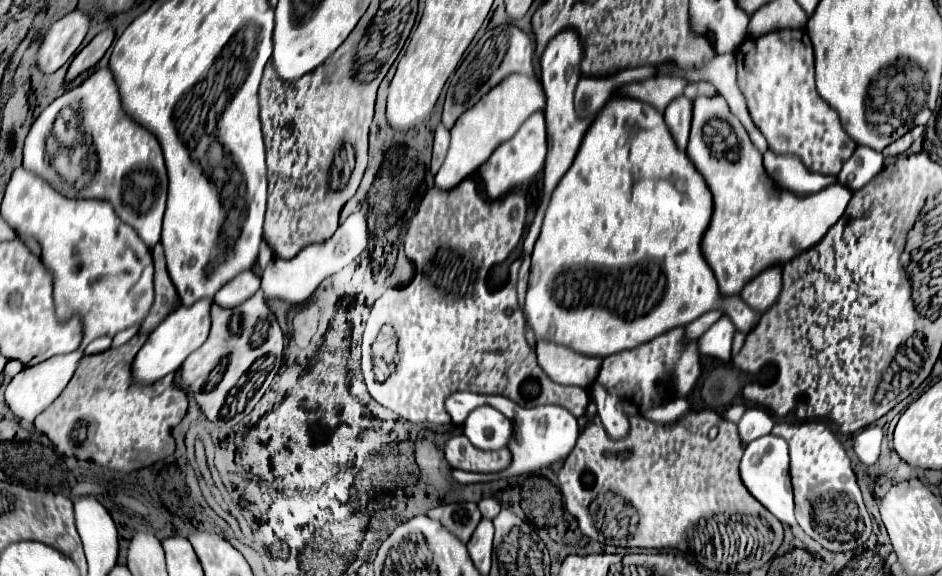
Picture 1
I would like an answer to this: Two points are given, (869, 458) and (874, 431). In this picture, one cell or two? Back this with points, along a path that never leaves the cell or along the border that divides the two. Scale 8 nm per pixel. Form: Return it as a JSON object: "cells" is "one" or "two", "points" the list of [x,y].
{"cells":"one","points":[[872,445]]}

